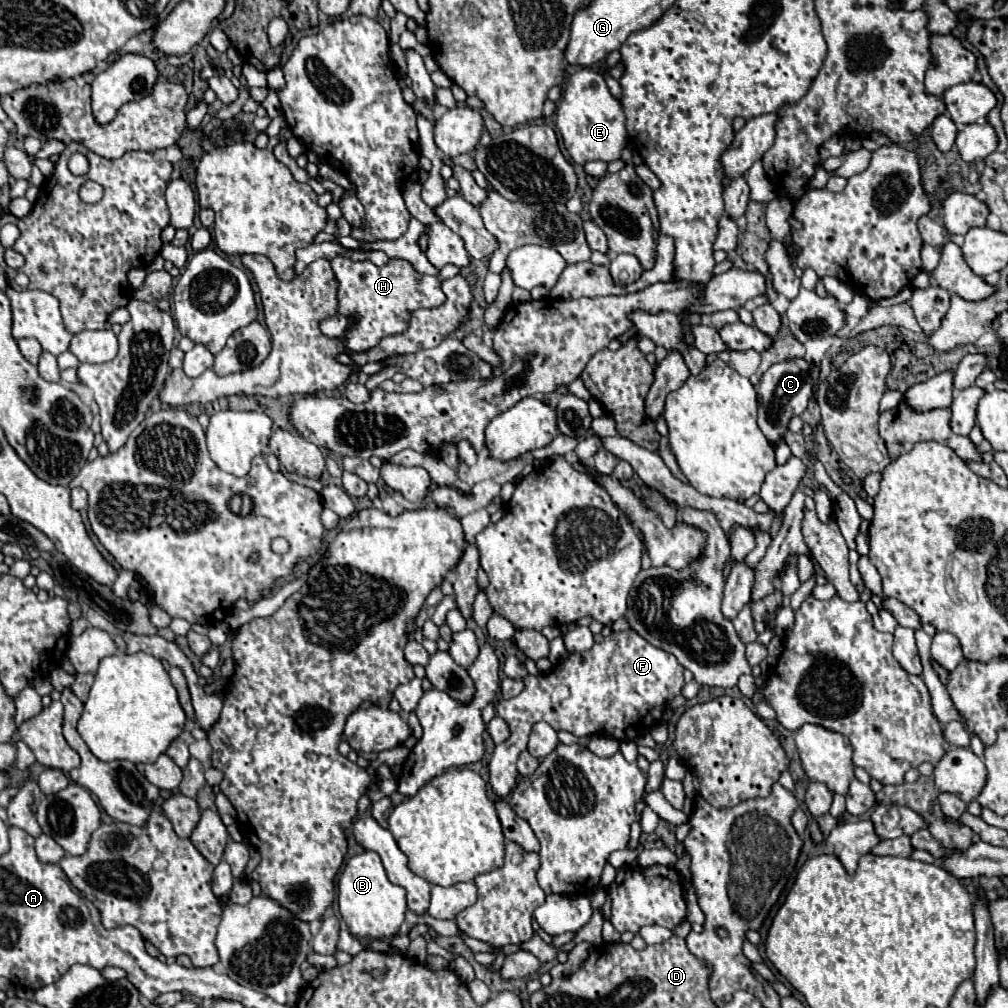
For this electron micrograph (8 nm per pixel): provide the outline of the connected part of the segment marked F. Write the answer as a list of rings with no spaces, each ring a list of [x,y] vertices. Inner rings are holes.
[[[621,630],[603,638],[591,650],[581,654],[569,654],[567,660],[553,666],[549,672],[539,676],[527,674],[523,678],[525,690],[509,700],[497,702],[497,716],[501,716],[511,736],[495,746],[489,762],[491,786],[497,798],[507,798],[517,780],[515,762],[527,748],[533,724],[547,722],[553,730],[567,730],[573,736],[609,736],[619,742],[637,740],[647,734],[663,716],[667,702],[681,694],[683,666],[665,650],[649,646],[637,632]],[[565,686],[569,696],[555,696],[555,690]]]

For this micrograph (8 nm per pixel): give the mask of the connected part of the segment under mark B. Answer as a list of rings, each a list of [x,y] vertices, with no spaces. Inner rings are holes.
[[[361,852],[345,864],[339,878],[339,912],[353,936],[361,940],[389,940],[399,932],[405,910],[405,888],[389,882],[377,852]]]

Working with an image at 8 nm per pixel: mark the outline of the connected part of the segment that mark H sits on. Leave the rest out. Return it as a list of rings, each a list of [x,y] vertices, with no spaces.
[[[337,256],[331,260],[331,268],[339,282],[339,308],[335,316],[323,318],[319,328],[327,338],[343,340],[345,348],[351,352],[369,352],[379,340],[403,334],[409,328],[409,318],[415,310],[437,308],[445,302],[441,278],[419,274],[407,260],[401,258],[391,258],[385,266],[375,266],[369,260]]]

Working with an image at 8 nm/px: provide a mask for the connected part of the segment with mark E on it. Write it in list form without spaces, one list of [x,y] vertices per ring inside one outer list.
[[[589,68],[577,70],[565,86],[563,100],[556,109],[555,130],[563,138],[567,152],[575,164],[585,164],[589,160],[613,162],[621,158],[621,150],[627,142],[625,114],[621,102],[609,92],[603,76]]]

